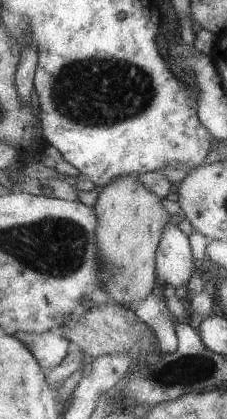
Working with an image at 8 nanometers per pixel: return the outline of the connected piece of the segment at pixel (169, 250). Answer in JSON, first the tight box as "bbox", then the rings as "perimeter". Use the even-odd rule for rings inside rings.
{"bbox":[156,221,196,290],"perimeter":[[[169,221],[156,252],[158,282],[167,285],[169,290],[187,284],[196,271],[194,263],[189,237]]]}

